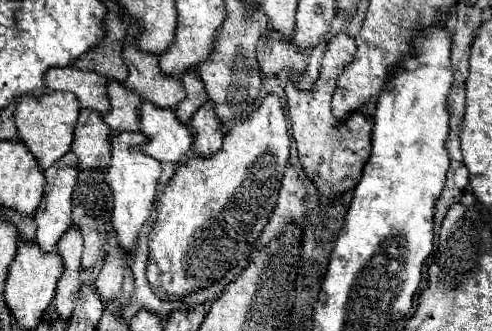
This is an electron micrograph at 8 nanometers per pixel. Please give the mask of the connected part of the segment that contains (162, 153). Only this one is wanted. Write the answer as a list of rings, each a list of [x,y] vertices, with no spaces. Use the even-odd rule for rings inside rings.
[[[149,102],[141,104],[141,132],[147,142],[143,154],[159,162],[181,162],[191,148],[191,130],[181,124],[173,110],[159,110]]]

